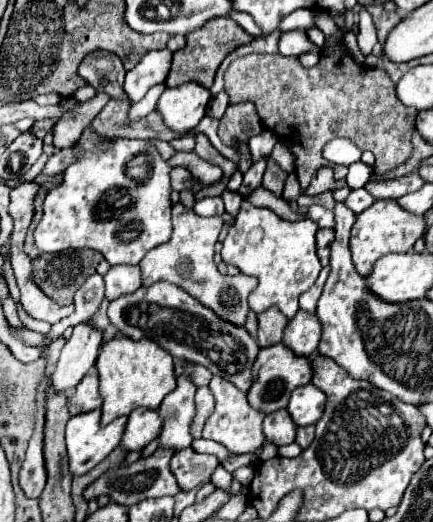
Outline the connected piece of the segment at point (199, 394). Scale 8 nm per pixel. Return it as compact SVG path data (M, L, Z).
M198 387L196 391L196 417L192 423L192 437L198 439L202 437L202 427L206 423L206 419L212 415L214 411L214 395L210 393L208 387Z

